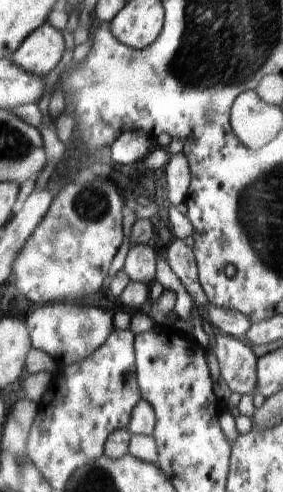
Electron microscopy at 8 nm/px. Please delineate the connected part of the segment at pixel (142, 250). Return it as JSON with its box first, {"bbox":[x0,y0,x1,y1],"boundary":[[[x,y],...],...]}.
{"bbox":[123,243,157,285],"boundary":[[[130,243],[126,261],[123,262],[123,271],[131,281],[151,285],[156,281],[157,260],[157,253],[150,245]]]}

